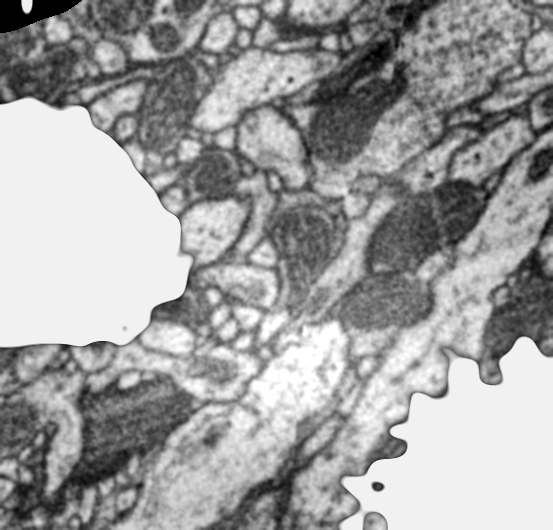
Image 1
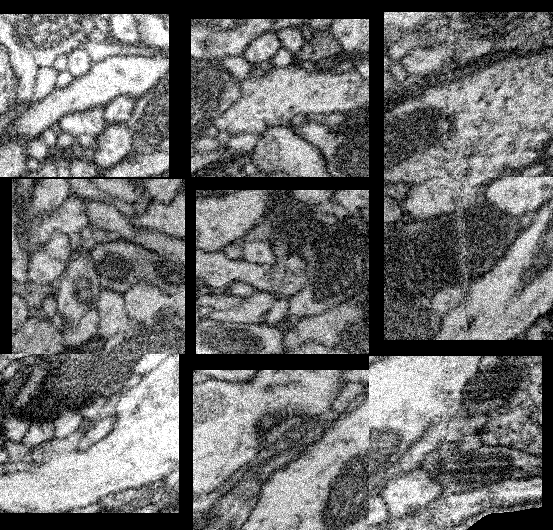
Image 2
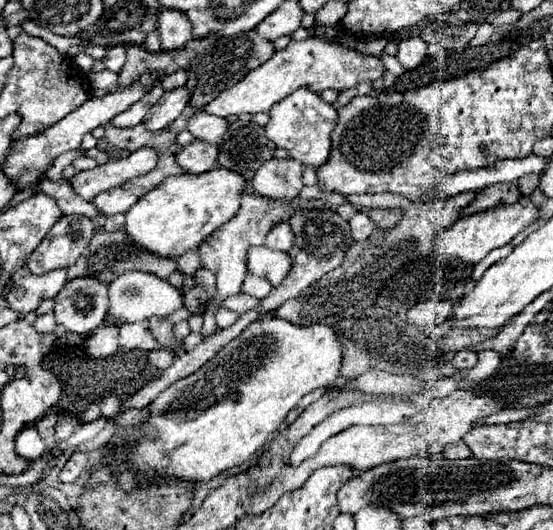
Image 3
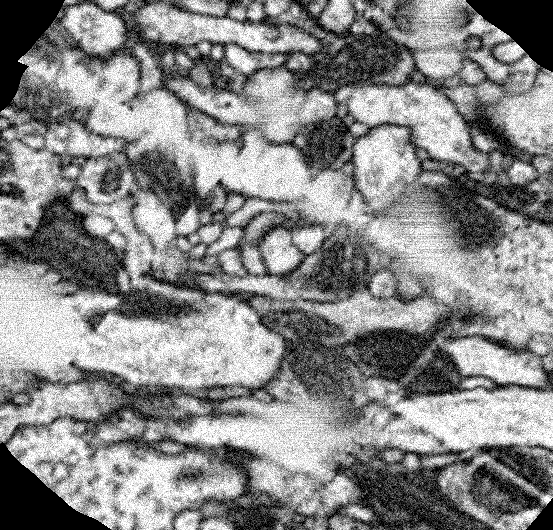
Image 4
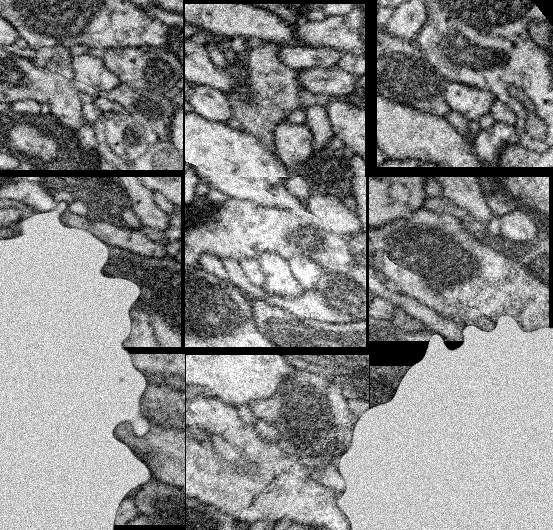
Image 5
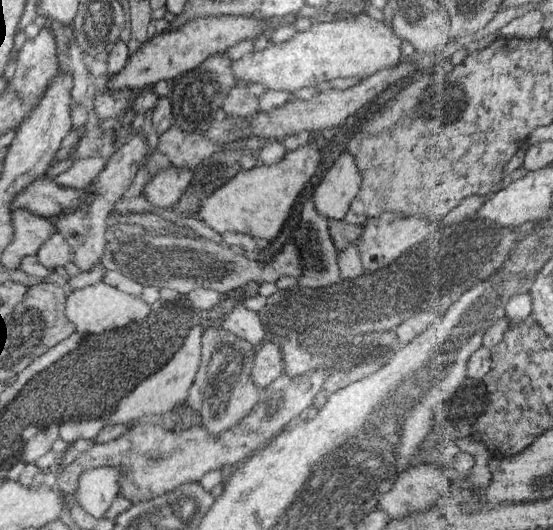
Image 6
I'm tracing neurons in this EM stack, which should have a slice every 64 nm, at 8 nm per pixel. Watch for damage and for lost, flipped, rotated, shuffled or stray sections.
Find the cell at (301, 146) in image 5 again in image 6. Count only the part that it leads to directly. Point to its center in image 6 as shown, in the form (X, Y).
(166, 187)

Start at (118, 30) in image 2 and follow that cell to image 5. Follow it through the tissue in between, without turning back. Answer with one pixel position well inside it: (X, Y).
(406, 22)

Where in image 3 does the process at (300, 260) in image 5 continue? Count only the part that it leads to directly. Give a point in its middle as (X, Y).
(282, 237)

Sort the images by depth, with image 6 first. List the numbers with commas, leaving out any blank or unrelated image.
6, 2, 1, 4, 3, 5

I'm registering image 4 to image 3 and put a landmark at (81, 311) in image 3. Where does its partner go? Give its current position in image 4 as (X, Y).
(99, 187)

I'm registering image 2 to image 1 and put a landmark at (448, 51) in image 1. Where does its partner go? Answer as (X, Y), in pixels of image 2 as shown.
(492, 113)

